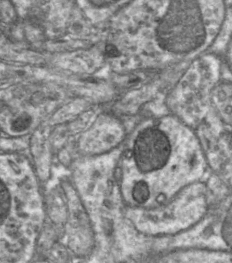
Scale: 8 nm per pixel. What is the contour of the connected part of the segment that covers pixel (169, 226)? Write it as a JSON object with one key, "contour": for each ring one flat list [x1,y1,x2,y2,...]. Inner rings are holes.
{"contour":[[194,182,182,188,167,205,152,209,126,205,124,217,142,234,166,236,189,229,206,212,206,183]]}

